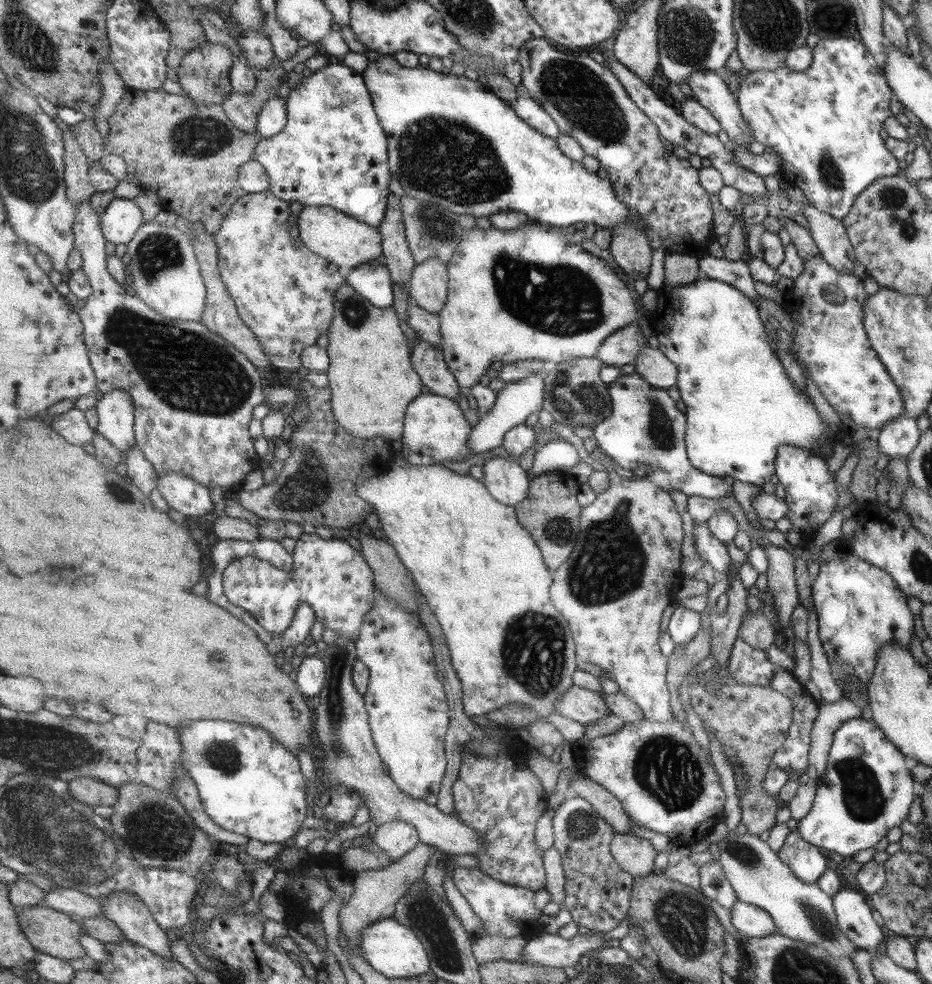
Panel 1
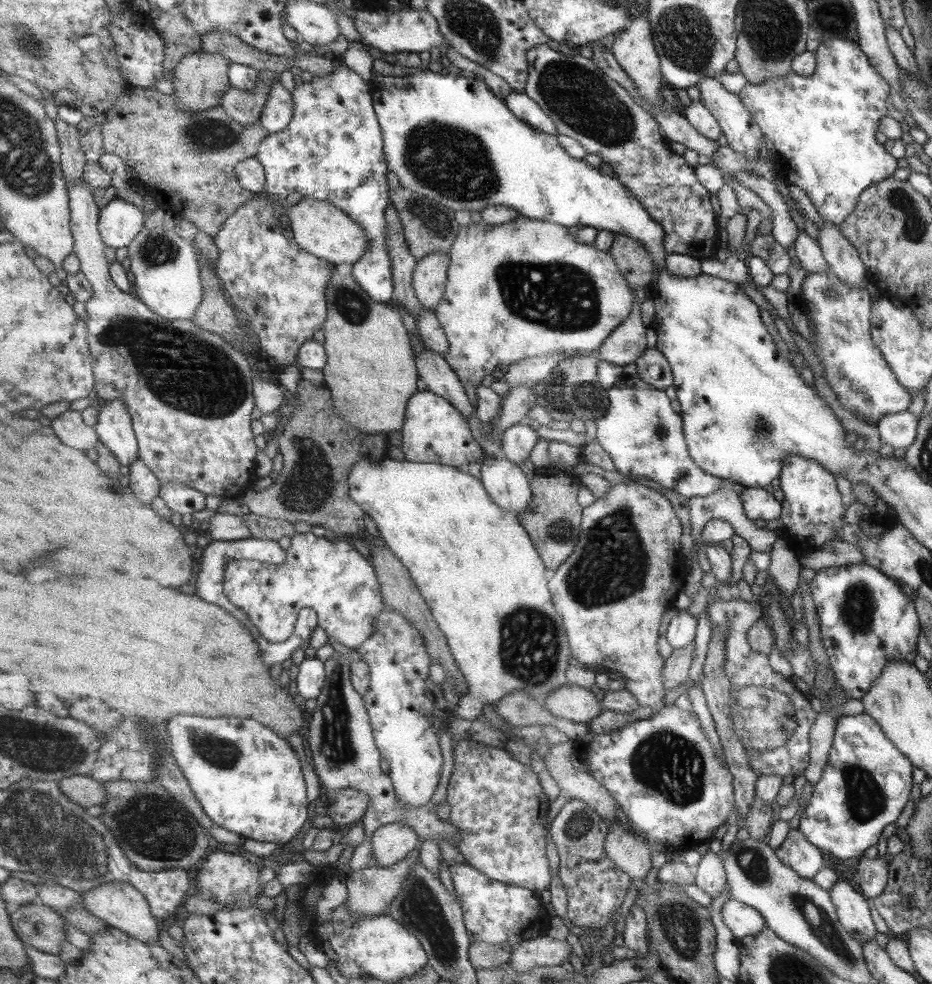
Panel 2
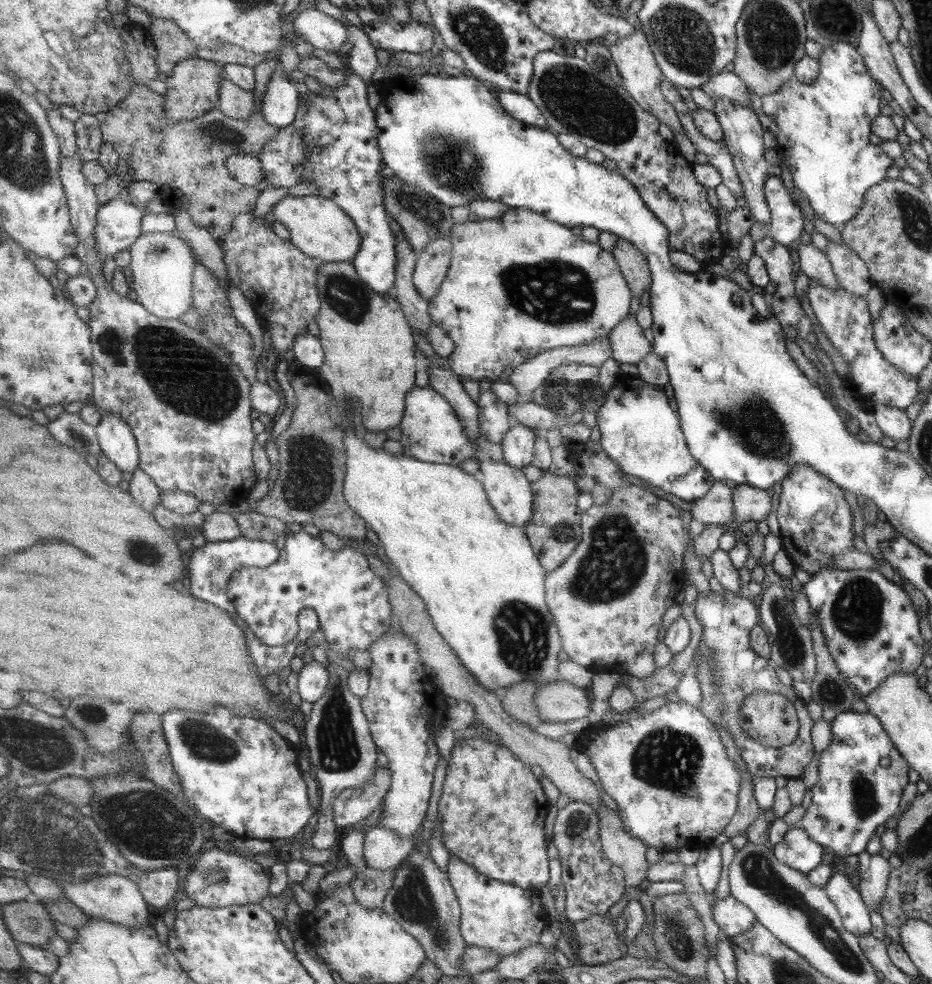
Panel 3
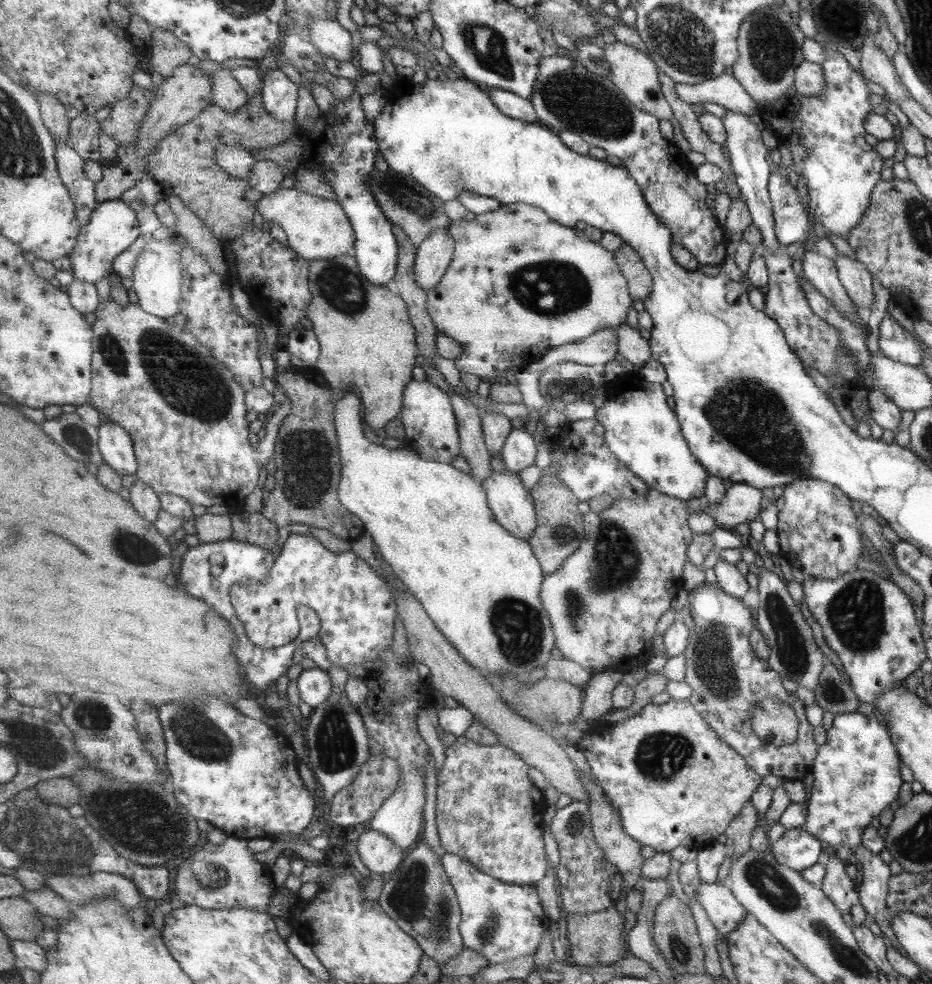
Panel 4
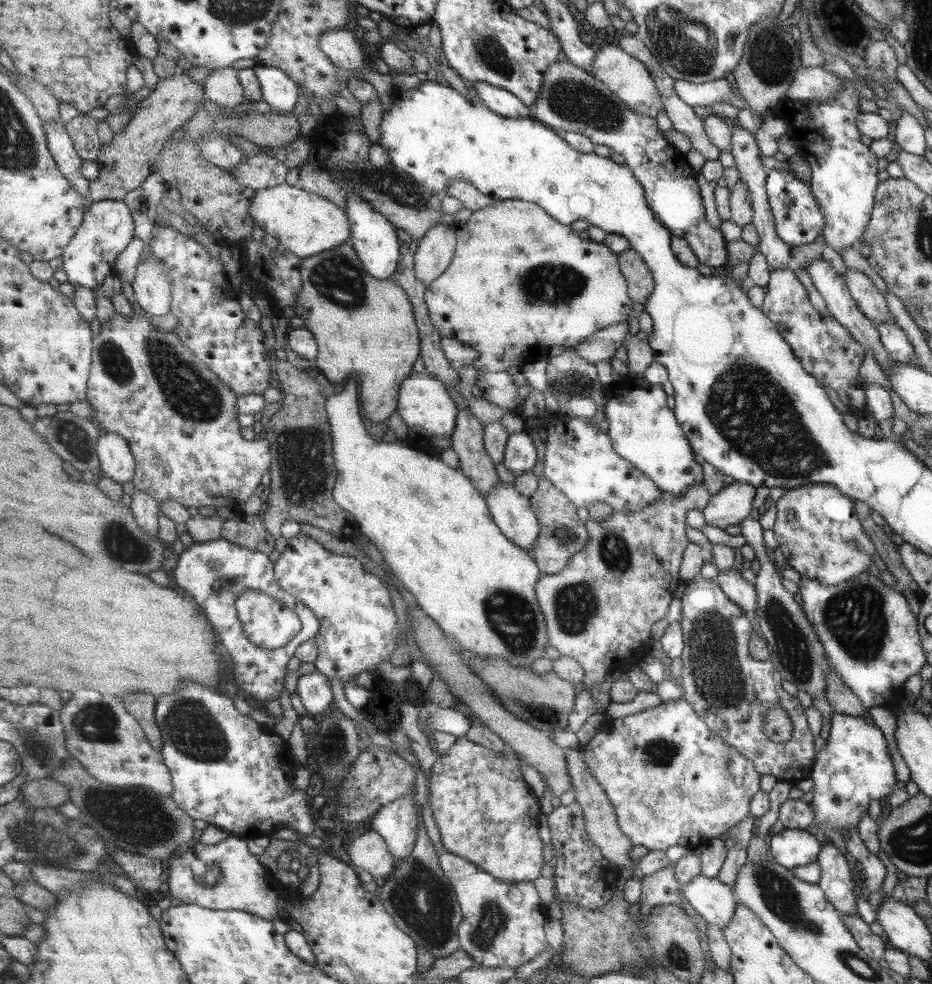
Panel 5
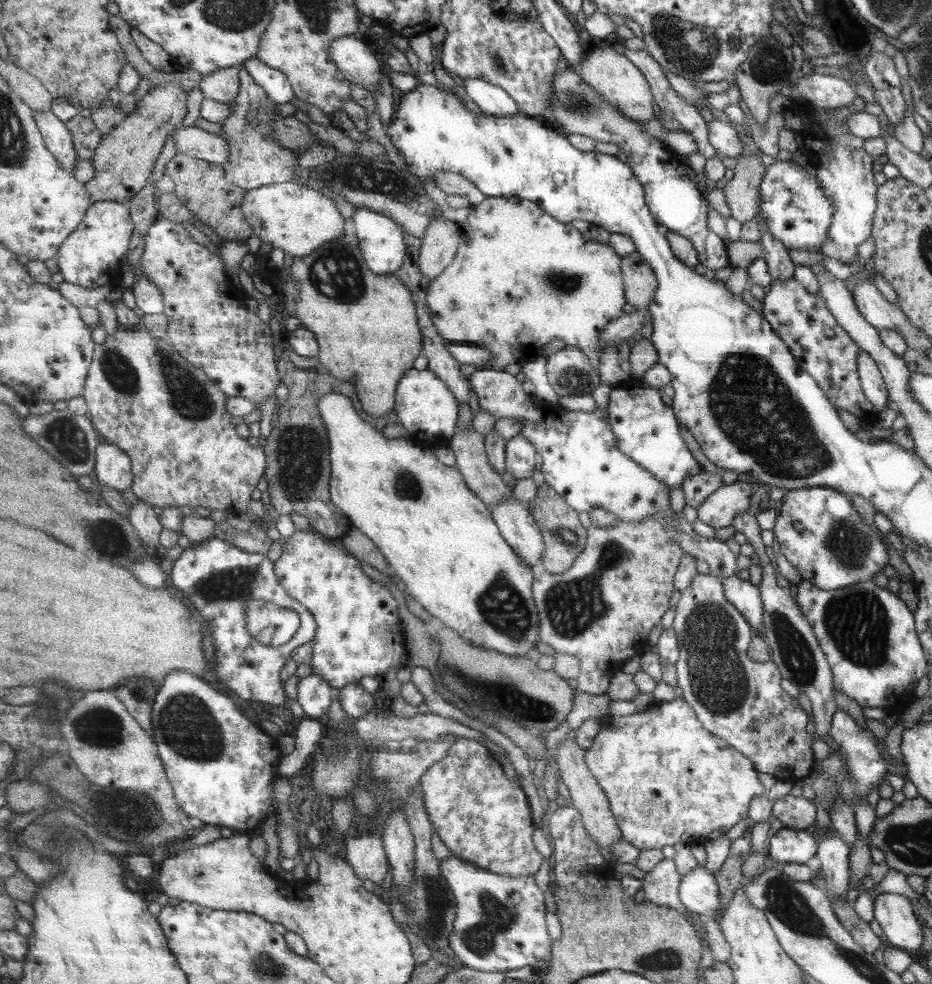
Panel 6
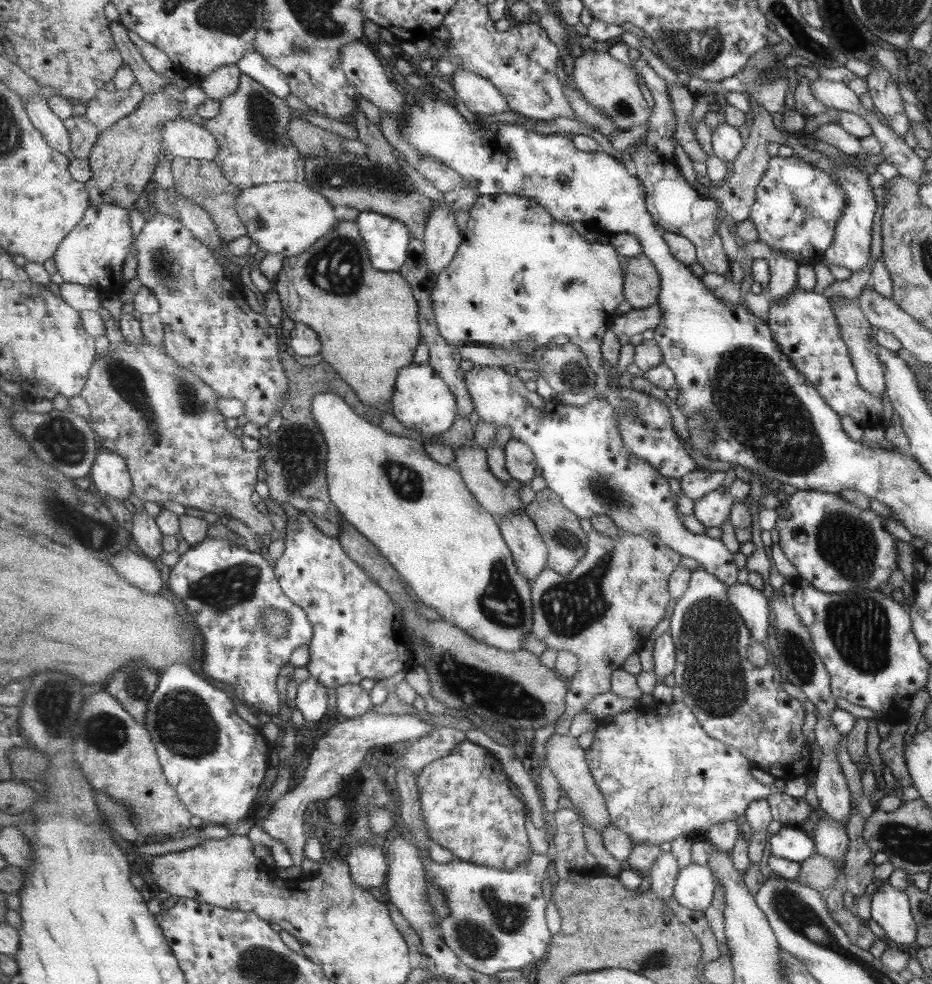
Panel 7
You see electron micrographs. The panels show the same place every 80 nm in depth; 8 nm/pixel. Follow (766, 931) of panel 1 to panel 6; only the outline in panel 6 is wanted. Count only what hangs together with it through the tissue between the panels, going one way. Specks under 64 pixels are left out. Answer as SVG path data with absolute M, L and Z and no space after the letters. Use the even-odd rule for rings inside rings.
M705 867L692 868L680 876L678 897L687 911L695 912L702 918L719 920L724 910L720 908L714 872Z

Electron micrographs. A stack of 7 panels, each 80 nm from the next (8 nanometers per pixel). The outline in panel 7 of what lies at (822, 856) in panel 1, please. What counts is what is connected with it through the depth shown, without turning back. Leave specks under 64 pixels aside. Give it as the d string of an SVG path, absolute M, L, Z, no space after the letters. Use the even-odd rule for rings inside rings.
M781 826L776 834L769 835L767 838L766 853L789 862L803 862L813 852L812 838L801 828Z

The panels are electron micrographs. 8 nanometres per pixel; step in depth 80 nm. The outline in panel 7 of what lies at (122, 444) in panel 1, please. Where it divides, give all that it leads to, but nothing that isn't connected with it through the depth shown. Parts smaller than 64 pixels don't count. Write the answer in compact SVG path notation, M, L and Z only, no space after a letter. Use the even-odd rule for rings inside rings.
M101 447L90 477L94 491L99 492L105 499L117 499L125 503L134 492L132 474L126 460L104 447Z

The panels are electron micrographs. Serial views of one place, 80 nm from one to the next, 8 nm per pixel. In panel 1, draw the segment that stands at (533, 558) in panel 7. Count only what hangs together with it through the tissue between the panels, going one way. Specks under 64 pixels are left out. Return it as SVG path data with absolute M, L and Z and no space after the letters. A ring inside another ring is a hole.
M492 457L482 466L480 481L488 489L488 493L497 503L516 507L527 498L527 474L513 462L504 457Z

